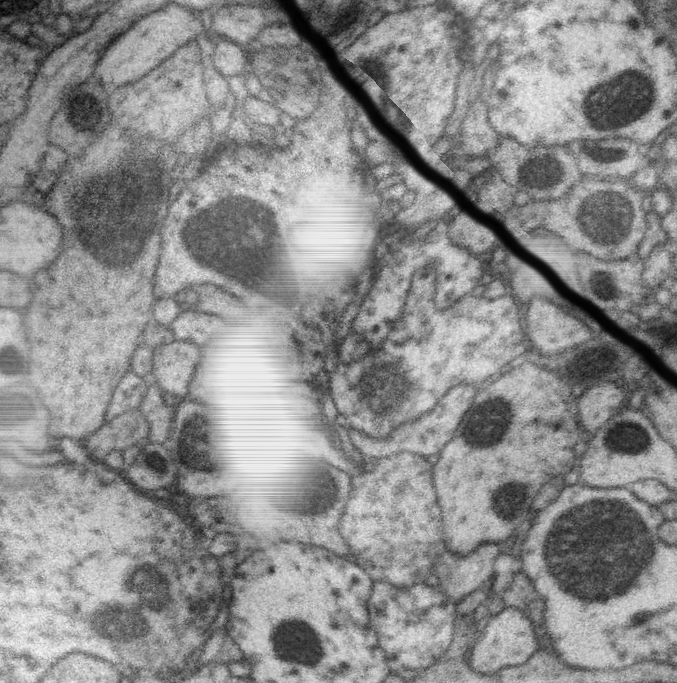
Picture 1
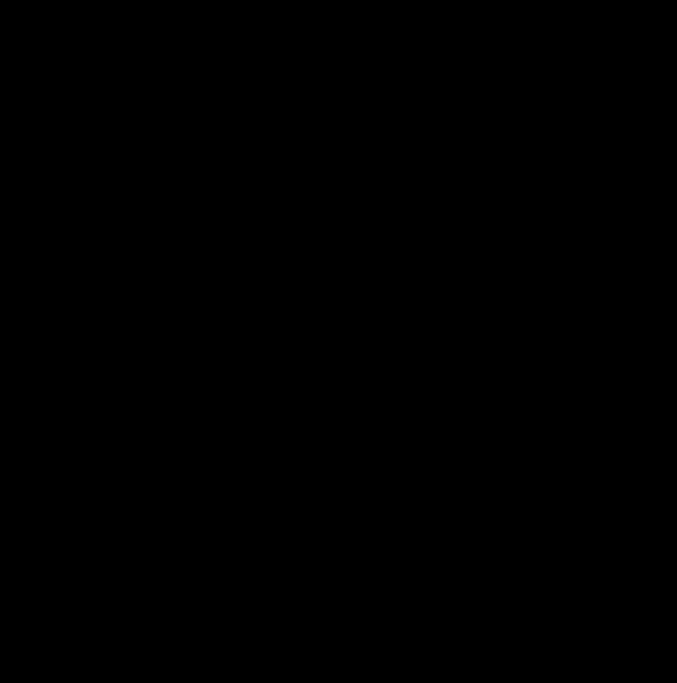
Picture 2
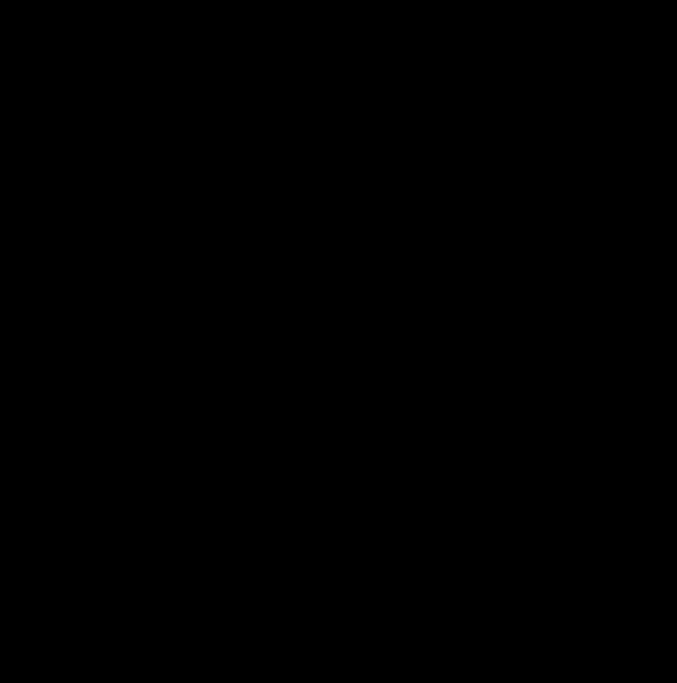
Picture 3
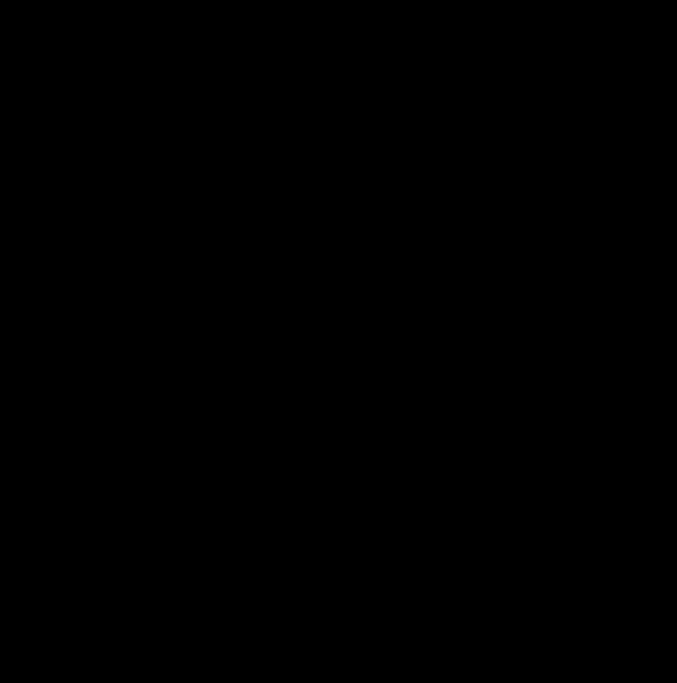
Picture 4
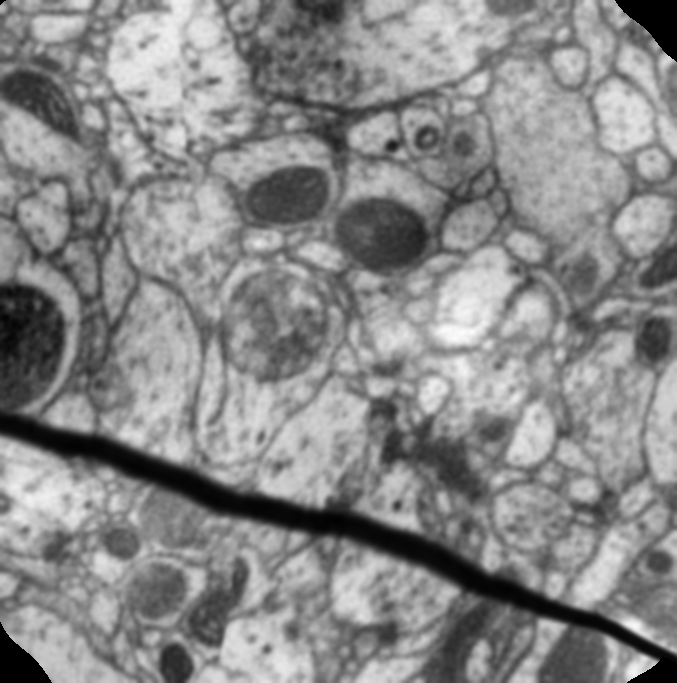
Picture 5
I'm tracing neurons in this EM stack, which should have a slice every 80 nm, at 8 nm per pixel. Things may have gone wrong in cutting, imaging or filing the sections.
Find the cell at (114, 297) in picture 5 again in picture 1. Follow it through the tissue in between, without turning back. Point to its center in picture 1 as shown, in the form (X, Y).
(460, 574)

